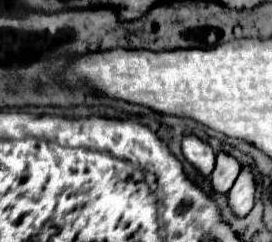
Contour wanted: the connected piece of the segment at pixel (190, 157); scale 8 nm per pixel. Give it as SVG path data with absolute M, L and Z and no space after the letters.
M188 134L182 140L182 152L184 152L186 160L200 170L200 174L208 176L212 172L214 162L216 162L216 156L214 156L214 150L210 148L208 142L200 140L198 136Z

